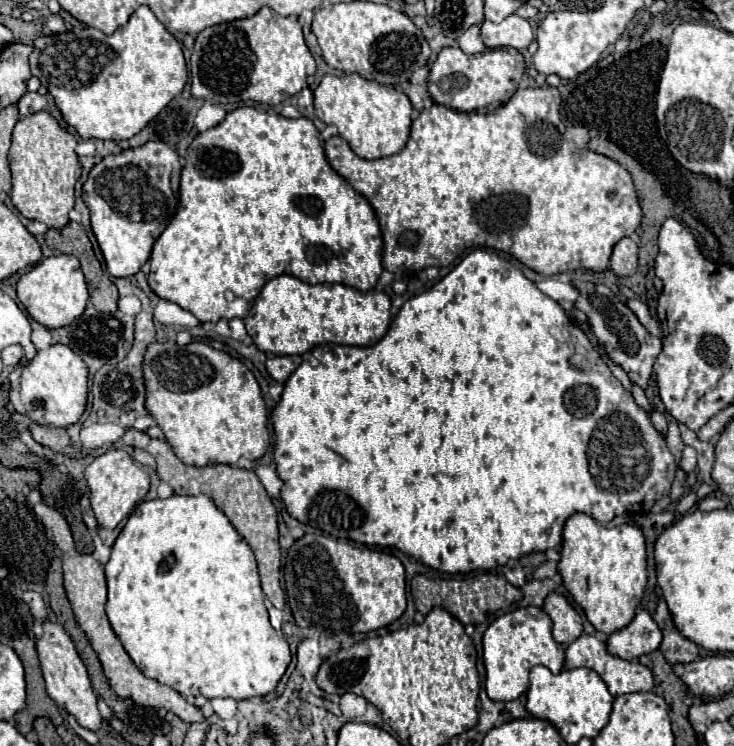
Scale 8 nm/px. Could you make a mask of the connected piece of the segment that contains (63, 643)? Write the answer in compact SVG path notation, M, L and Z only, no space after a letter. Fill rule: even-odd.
M43 622L43 638L37 640L37 652L39 652L39 660L41 660L41 668L43 668L43 678L47 684L47 694L61 704L69 714L73 714L77 718L77 722L87 728L87 730L101 730L103 728L103 718L97 710L97 696L93 692L91 680L87 676L87 668L83 664L83 660L79 658L73 640L69 638L69 634L63 630L61 624L57 622Z

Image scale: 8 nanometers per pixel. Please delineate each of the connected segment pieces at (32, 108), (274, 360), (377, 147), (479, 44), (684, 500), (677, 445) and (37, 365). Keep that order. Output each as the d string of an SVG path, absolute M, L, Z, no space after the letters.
M27 92L21 100L19 100L19 112L21 112L21 116L31 116L31 114L35 114L35 112L39 112L39 110L45 110L45 106L47 106L47 96L43 96L43 94L39 94L39 92Z
M271 356L267 360L267 372L279 382L285 384L287 376L291 376L291 372L295 370L295 362L291 356Z
M347 74L347 76L325 76L321 84L315 90L315 114L325 122L325 124L335 124L339 134L349 142L353 152L361 158L373 160L373 158L385 158L401 152L409 140L411 134L411 100L395 90L393 86L379 84L375 80L365 80L359 74Z
M471 26L461 38L459 38L459 48L465 54L477 54L477 52L485 52L483 40L481 40L481 30L479 26Z
M692 492L688 495L683 496L676 504L675 510L678 513L684 514L690 510L697 502L698 497L696 496L696 493Z
M669 420L667 446L669 446L669 450L673 452L673 456L677 458L677 464L679 464L679 458L681 458L681 450L683 450L683 442L681 442L681 436L679 436L679 428L677 428L677 422L675 422L675 420Z
M53 344L47 350L39 350L27 366L15 368L9 378L9 400L13 408L35 424L49 428L67 428L71 424L77 424L87 408L87 364L65 344Z

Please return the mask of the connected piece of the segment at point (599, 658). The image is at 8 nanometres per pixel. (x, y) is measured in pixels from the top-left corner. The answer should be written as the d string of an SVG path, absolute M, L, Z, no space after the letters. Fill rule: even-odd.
M581 634L573 644L569 644L567 652L565 652L565 664L567 664L567 668L585 666L585 668L595 670L605 680L605 684L607 684L607 688L613 696L629 694L629 692L649 692L653 688L653 674L651 674L649 668L645 668L639 662L629 662L629 660L623 660L623 658L611 656L607 652L605 642L601 642L597 636Z

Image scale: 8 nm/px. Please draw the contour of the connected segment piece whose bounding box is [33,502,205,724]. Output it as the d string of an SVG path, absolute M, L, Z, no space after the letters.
M39 502L33 506L37 518L43 520L45 526L49 526L53 530L53 538L55 538L55 544L61 548L63 552L63 574L65 574L65 592L67 592L67 598L73 606L73 612L75 612L75 618L79 622L79 626L85 630L93 650L97 652L101 664L103 664L103 672L111 684L111 688L115 690L117 696L121 698L131 698L135 704L141 704L141 706L151 706L151 708L165 708L173 714L177 714L183 722L187 724L193 724L193 722L203 722L205 716L201 714L201 710L193 704L189 704L179 692L175 692L173 688L167 688L165 684L159 684L157 680L151 680L147 676L143 676L139 672L139 668L135 668L133 660L127 656L121 640L115 636L109 620L107 620L107 614L105 614L105 604L107 604L107 584L105 584L105 570L103 566L89 554L79 554L75 550L75 542L73 542L73 536L71 536L71 528L67 524L67 520L63 518L63 514L59 514L55 508L49 508L47 504Z

